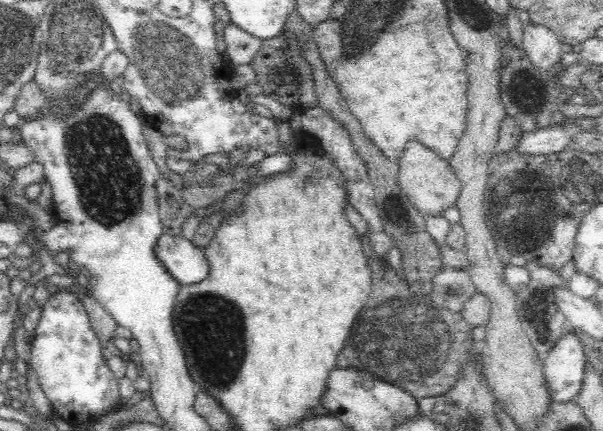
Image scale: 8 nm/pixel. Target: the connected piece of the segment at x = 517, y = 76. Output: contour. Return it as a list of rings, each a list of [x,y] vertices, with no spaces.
[[[506,39],[502,45],[505,48],[505,60],[500,67],[500,97],[506,110],[506,116],[511,116],[523,133],[535,132],[553,123],[553,114],[561,113],[561,106],[571,102],[576,94],[573,87],[561,85],[559,79],[565,67],[557,61],[549,68],[543,69],[528,59],[523,45],[517,45],[513,39]]]

